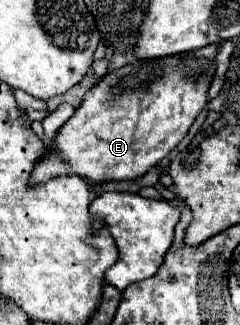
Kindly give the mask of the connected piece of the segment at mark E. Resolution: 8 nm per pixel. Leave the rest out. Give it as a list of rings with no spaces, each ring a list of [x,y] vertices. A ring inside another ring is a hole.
[[[204,46],[204,48],[198,48],[198,50],[192,50],[192,52],[186,52],[186,54],[176,54],[176,56],[168,56],[168,58],[160,58],[160,60],[136,60],[112,74],[106,74],[92,90],[86,92],[80,108],[72,114],[72,118],[64,124],[64,128],[58,132],[58,136],[54,138],[52,142],[52,154],[50,158],[44,158],[42,162],[36,164],[34,172],[32,172],[32,182],[38,184],[38,182],[46,182],[50,178],[56,178],[56,176],[80,176],[80,178],[88,178],[90,182],[94,184],[100,184],[100,182],[106,182],[106,180],[136,180],[140,176],[144,176],[152,166],[156,166],[172,148],[176,148],[180,144],[180,140],[188,134],[192,122],[198,118],[200,110],[208,104],[208,88],[210,88],[210,82],[214,78],[214,72],[216,72],[216,56],[218,52],[218,46]]]

